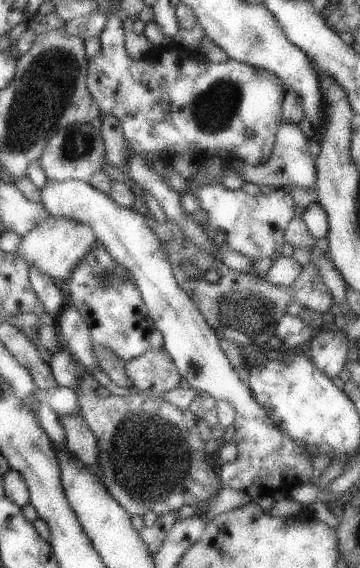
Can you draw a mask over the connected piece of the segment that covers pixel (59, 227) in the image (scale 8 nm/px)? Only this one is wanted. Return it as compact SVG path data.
M48 216L38 227L24 234L20 242L20 257L34 264L45 276L54 280L66 280L82 261L89 249L97 243L97 235L84 222Z

